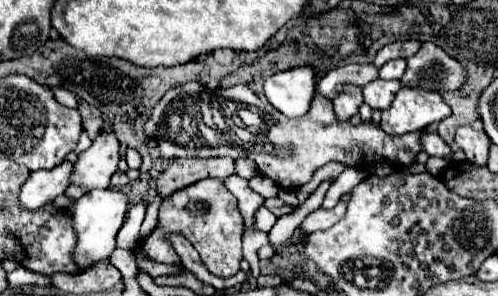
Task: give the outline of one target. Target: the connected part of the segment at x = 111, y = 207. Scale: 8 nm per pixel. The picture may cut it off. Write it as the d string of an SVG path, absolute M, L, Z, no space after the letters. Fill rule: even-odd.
M95 189L77 199L73 205L69 205L69 209L73 209L73 227L79 239L73 259L81 269L89 269L97 261L107 259L115 249L117 231L121 229L123 219L127 215L127 195L115 189Z

